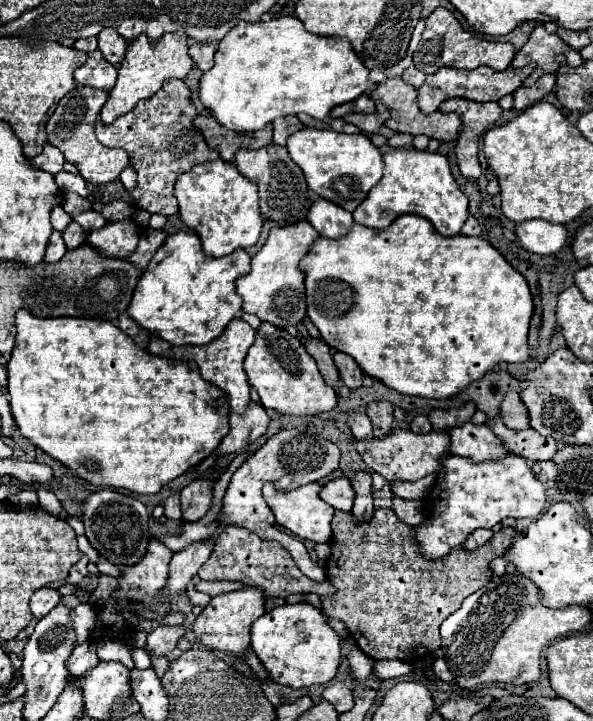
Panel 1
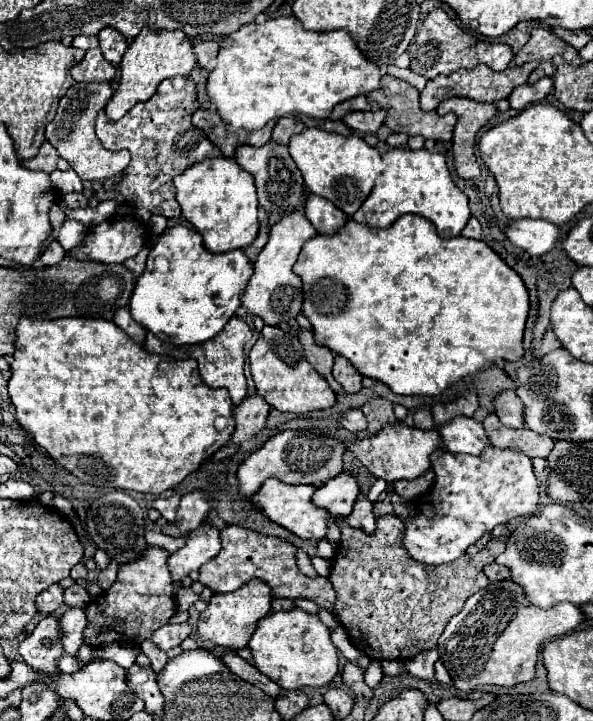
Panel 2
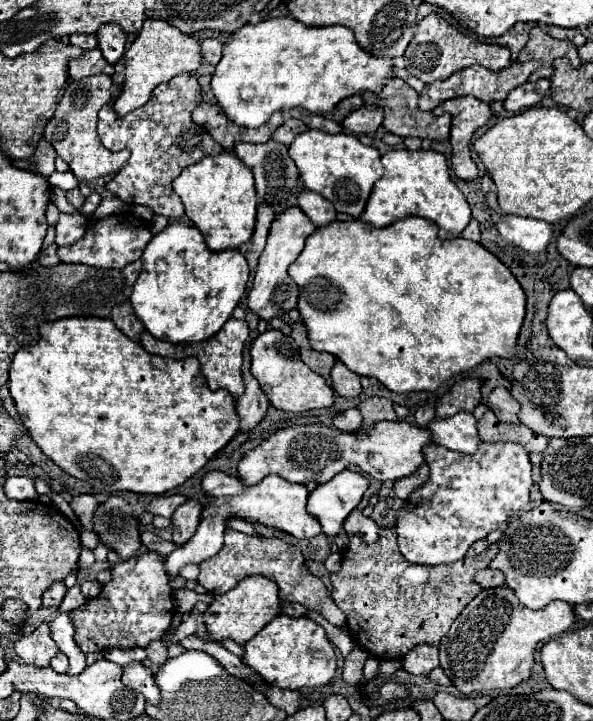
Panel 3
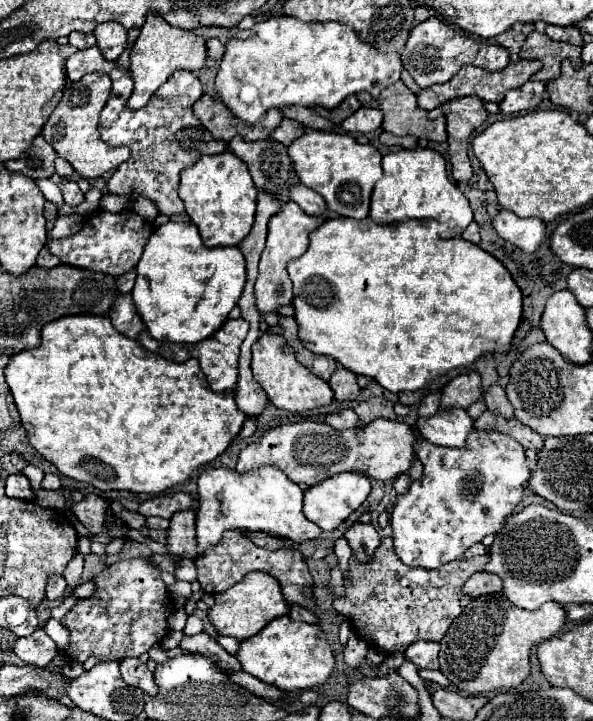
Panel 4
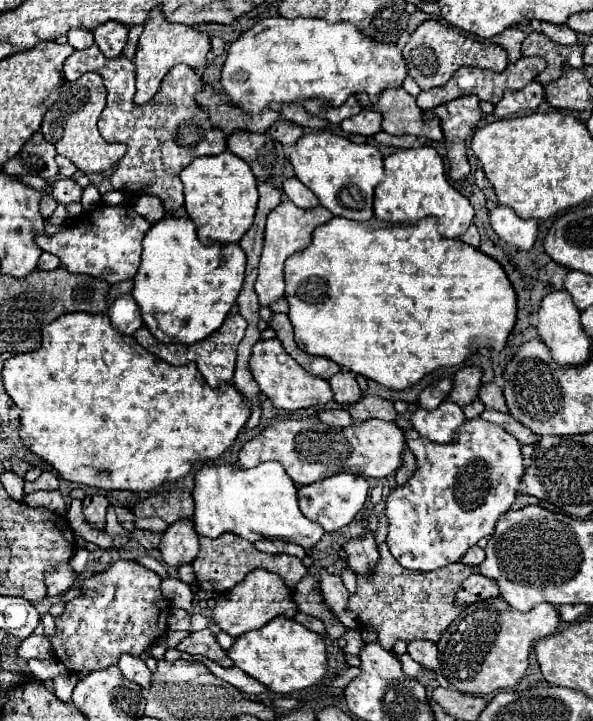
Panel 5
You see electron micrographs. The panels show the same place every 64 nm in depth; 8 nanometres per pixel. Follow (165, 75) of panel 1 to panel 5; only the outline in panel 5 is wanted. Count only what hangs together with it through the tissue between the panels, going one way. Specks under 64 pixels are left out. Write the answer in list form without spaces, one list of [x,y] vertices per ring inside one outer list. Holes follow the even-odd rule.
[[[160,8],[152,10],[144,24],[144,32],[138,40],[138,48],[136,48],[136,56],[134,56],[134,66],[136,66],[134,104],[144,106],[158,92],[164,76],[176,64],[188,64],[194,70],[204,68],[208,52],[210,52],[210,36],[206,32],[198,32],[184,24],[172,24],[172,22],[164,20]]]

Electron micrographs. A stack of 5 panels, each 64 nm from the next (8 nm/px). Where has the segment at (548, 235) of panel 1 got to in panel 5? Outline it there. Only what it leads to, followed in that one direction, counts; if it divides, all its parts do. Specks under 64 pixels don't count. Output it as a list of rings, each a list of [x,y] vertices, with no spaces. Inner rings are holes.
[[[496,206],[490,212],[490,226],[504,242],[522,250],[530,250],[538,238],[538,222],[516,216],[516,212],[508,206]]]

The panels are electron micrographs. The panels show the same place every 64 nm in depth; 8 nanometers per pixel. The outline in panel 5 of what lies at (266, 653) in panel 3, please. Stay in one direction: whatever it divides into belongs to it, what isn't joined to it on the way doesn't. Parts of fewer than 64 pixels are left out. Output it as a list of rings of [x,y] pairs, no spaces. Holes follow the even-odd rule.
[[[278,616],[260,630],[236,638],[234,646],[228,650],[228,656],[248,676],[280,694],[310,688],[318,684],[328,672],[328,652],[322,636],[286,616]]]

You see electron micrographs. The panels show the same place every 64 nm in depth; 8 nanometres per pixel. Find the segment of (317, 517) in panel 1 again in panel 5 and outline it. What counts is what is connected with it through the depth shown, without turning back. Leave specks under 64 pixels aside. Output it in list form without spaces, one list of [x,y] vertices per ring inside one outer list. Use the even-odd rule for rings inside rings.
[[[264,462],[250,470],[236,466],[202,466],[194,476],[194,526],[200,536],[218,538],[224,532],[240,534],[256,542],[260,538],[280,538],[302,548],[312,548],[324,534],[320,524],[308,520],[298,506],[298,488],[278,462]]]

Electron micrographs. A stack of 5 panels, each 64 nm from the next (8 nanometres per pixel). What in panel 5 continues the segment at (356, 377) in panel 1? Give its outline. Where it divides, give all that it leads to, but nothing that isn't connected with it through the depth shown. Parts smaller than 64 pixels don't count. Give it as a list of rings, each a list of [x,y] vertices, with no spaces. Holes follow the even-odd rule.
[[[340,370],[328,382],[334,390],[334,400],[340,402],[340,404],[354,404],[362,396],[358,382],[356,382],[356,374],[352,374],[348,370]]]

